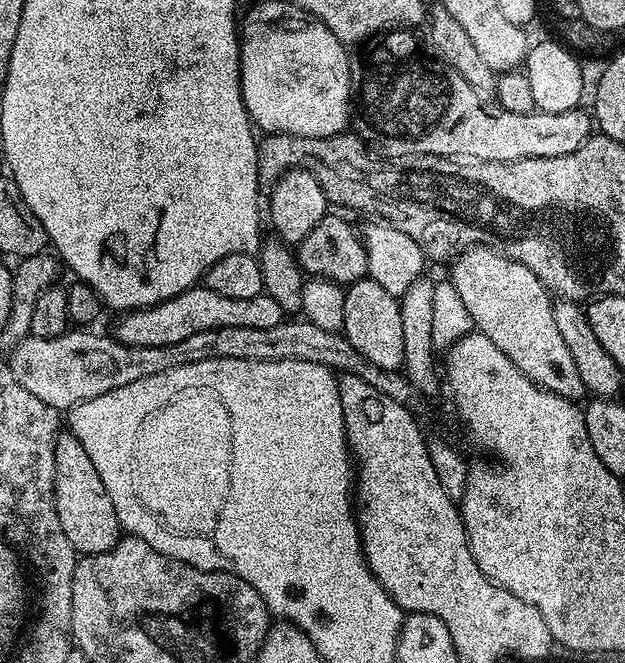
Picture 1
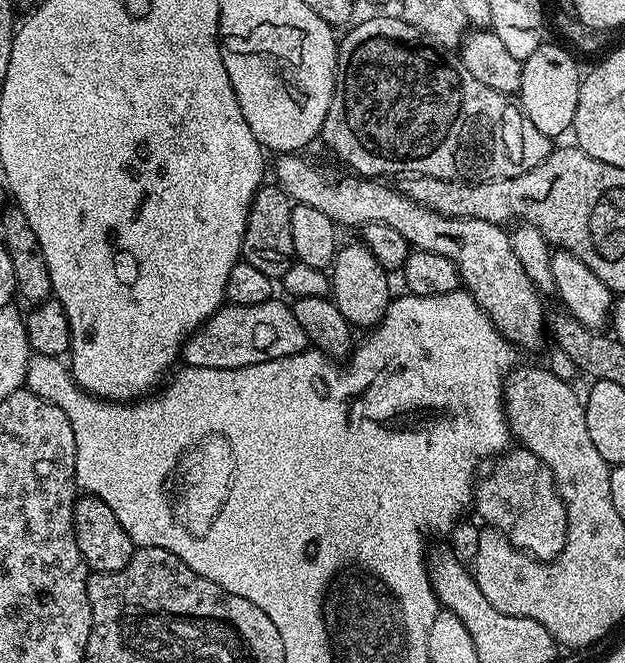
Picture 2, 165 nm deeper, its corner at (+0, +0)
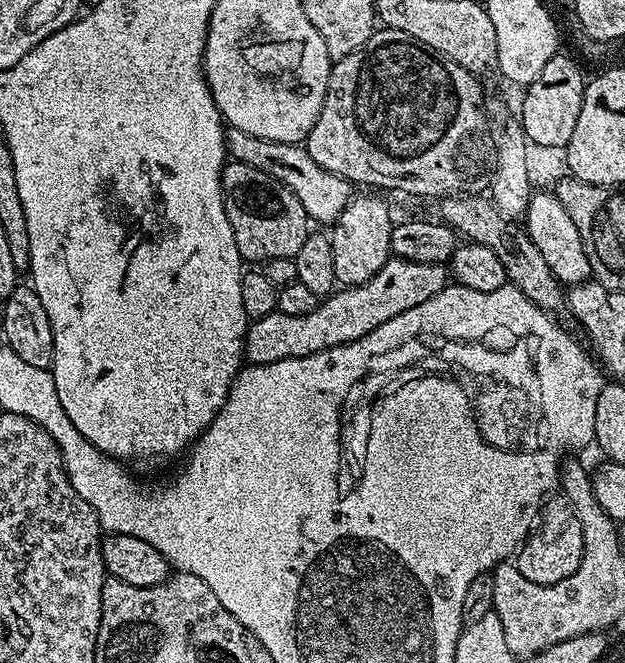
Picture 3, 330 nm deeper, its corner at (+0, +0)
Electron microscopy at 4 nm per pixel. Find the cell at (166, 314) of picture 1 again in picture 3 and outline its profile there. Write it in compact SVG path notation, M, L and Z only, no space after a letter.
M389 258L374 278L333 291L309 312L282 314L277 310L266 314L266 318L251 321L244 334L244 360L249 365L282 362L286 358L313 356L327 348L358 342L358 338L366 338L366 334L378 330L378 326L388 325L392 318L414 310L414 306L422 306L422 302L430 302L434 294L449 284L450 272L445 265Z

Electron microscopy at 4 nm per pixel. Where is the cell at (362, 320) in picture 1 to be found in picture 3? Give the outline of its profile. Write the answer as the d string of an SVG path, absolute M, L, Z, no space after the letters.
M380 194L357 195L331 225L330 239L334 250L334 274L344 286L355 286L374 278L392 256L392 225L394 217Z

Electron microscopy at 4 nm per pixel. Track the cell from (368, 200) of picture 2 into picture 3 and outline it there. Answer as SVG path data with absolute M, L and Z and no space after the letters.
M228 128L226 132L226 152L233 161L254 166L254 170L262 170L262 174L270 174L286 190L290 190L302 202L309 221L325 226L336 223L346 205L354 199L354 186L348 180L343 180L338 174L330 174L310 158L307 147L303 143L283 144L270 142L266 138L258 138L254 134L246 134L246 130Z

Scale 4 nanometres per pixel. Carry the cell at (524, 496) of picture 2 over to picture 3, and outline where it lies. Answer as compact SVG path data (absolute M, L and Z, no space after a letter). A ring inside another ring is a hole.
M567 498L549 499L539 517L534 535L520 545L514 563L516 569L535 584L557 584L578 570L584 553L582 522L574 505ZM540 528L540 529L539 529ZM536 536L536 537L535 537Z

